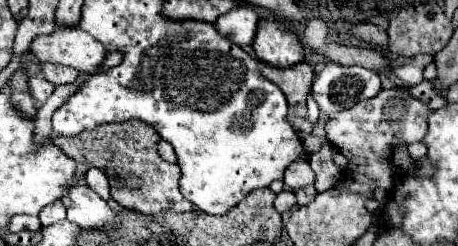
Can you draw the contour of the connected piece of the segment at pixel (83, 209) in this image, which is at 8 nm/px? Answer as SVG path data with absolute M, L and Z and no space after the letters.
M73 176L67 192L61 202L67 208L67 220L81 228L103 228L109 222L115 222L115 212L107 206L107 202L97 196L85 182L85 178Z

